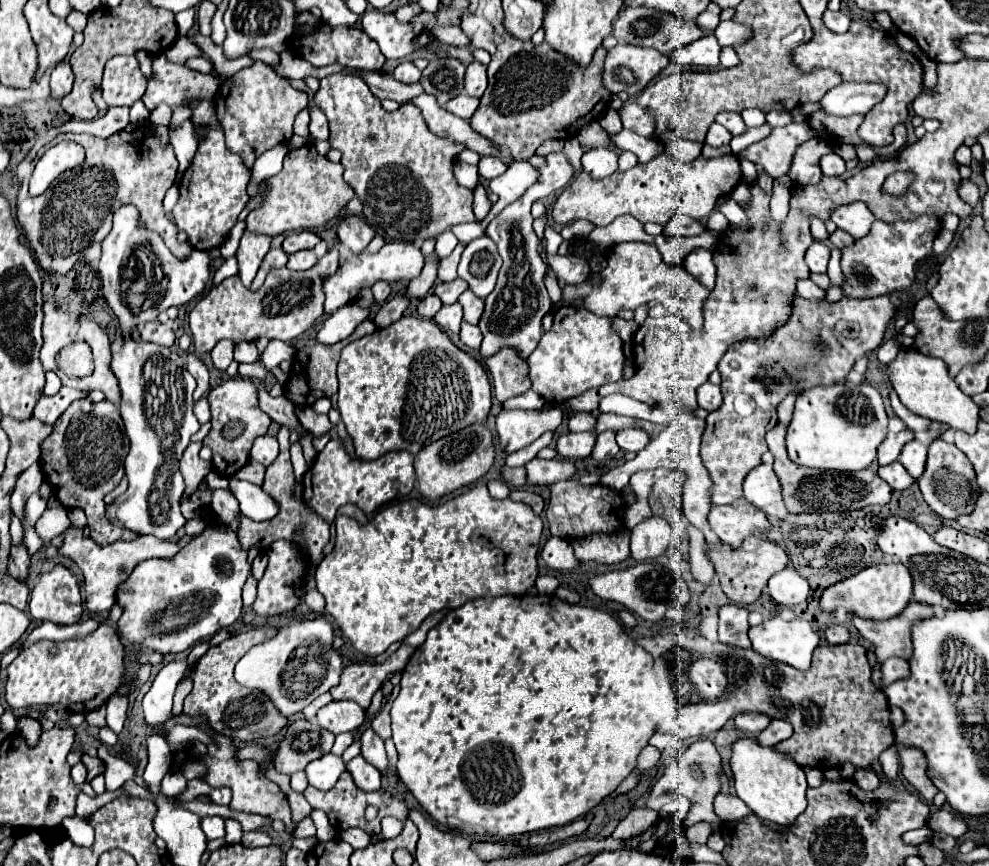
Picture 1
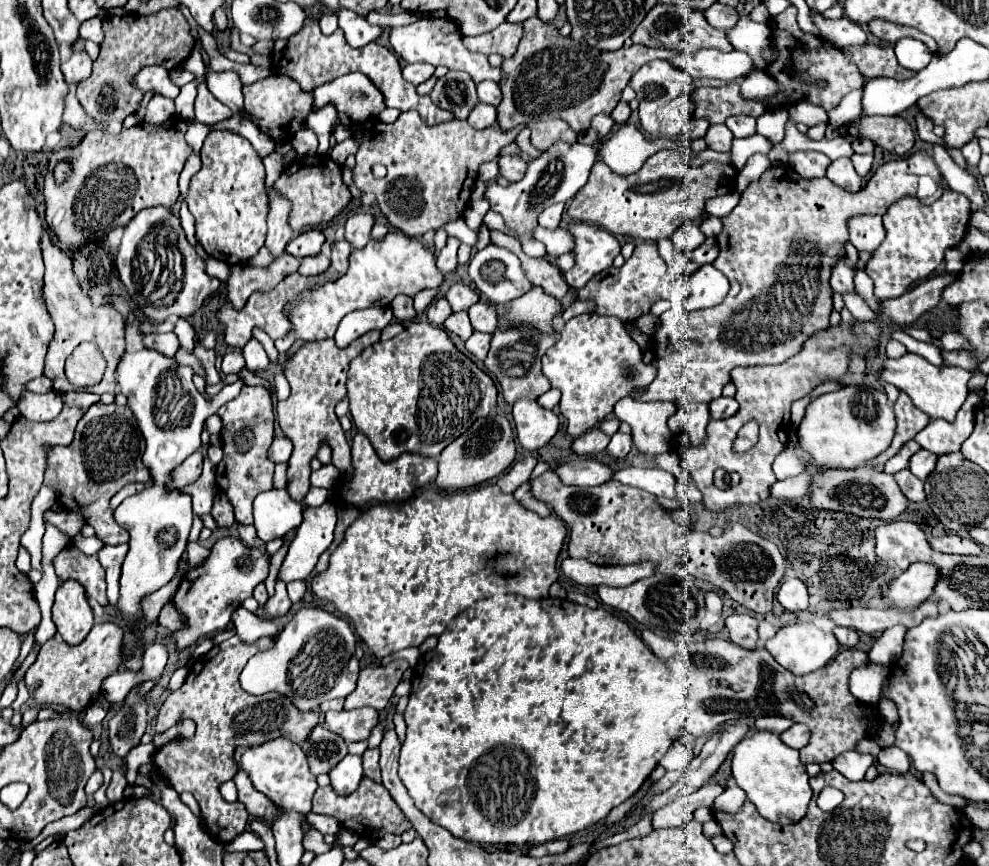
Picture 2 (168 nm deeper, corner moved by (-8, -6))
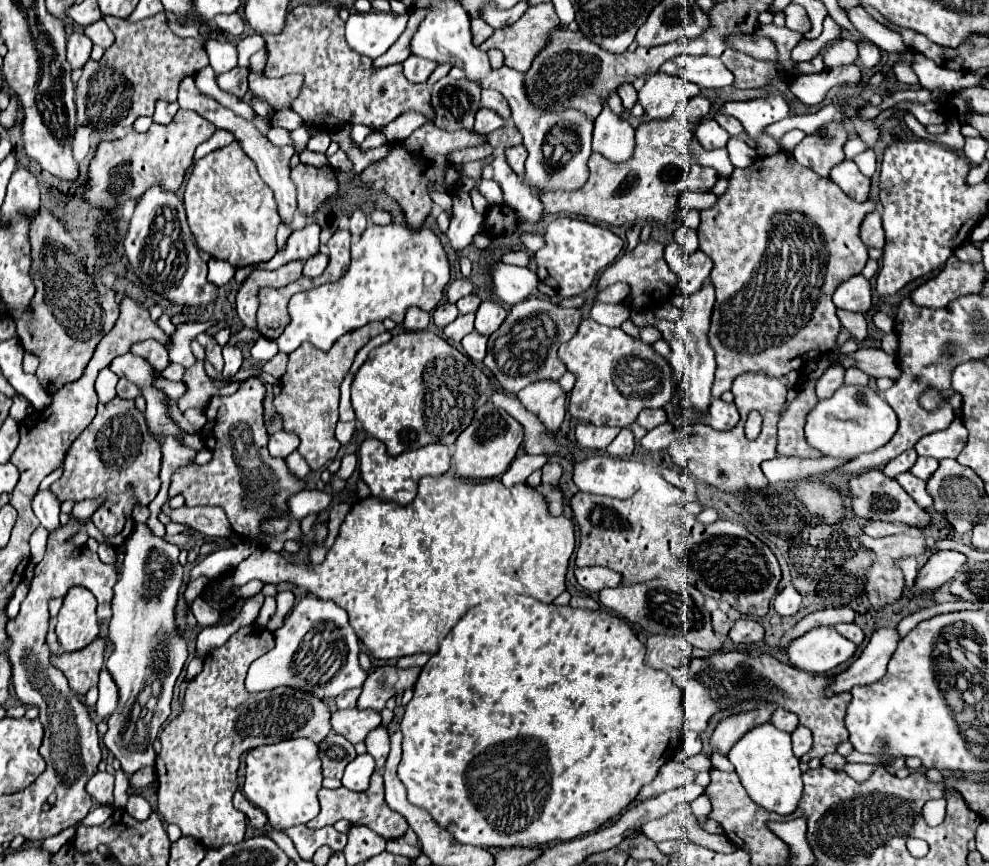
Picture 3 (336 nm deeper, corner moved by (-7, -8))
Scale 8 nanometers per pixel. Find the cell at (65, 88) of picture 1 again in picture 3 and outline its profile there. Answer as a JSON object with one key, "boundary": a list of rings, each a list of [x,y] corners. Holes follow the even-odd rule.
{"boundary":[[[84,32],[70,34],[70,38],[68,38],[68,62],[72,64],[72,68],[82,68],[90,58],[90,50],[92,50],[92,40],[86,38]]]}

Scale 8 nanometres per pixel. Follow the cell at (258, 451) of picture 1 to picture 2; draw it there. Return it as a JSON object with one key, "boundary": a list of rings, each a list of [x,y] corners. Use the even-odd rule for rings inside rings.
{"boundary":[[[285,436],[283,438],[275,438],[271,448],[269,448],[269,460],[275,462],[275,464],[281,464],[281,462],[287,462],[289,456],[293,452],[293,446],[291,446],[291,440],[287,440]]]}

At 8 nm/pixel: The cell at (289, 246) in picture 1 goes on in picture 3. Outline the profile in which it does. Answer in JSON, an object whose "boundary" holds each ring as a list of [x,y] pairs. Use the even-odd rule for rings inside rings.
{"boundary":[[[306,224],[302,230],[294,230],[282,250],[276,252],[276,256],[268,262],[255,264],[255,268],[275,270],[286,262],[293,260],[308,260],[314,254],[318,254],[320,248],[320,226],[318,224]]]}

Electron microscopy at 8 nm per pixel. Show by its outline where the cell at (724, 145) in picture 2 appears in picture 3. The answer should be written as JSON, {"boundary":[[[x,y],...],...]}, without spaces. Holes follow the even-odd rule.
{"boundary":[[[712,118],[702,120],[702,122],[698,124],[698,128],[694,130],[694,136],[696,136],[696,140],[700,142],[700,146],[702,146],[704,150],[724,148],[726,142],[728,142],[728,138],[730,138],[730,136],[726,134],[726,130],[724,130],[716,120],[712,120]]]}

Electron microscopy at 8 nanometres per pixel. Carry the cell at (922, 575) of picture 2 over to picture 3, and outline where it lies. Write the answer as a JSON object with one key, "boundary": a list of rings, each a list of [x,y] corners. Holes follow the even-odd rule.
{"boundary":[[[940,550],[930,556],[926,566],[918,572],[916,578],[916,590],[930,592],[944,584],[948,584],[960,570],[960,566],[966,564],[966,556],[956,550]]]}

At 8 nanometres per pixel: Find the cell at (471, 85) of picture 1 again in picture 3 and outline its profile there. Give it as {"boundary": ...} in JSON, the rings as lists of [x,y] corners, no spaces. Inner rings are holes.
{"boundary":[[[482,90],[482,106],[498,112],[504,120],[510,118],[508,102],[506,102],[506,98],[502,98],[502,94],[496,92],[496,90]]]}

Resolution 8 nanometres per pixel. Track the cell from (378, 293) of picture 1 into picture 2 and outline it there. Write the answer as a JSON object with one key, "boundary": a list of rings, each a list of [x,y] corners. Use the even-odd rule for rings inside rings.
{"boundary":[[[405,294],[395,296],[395,300],[391,302],[391,310],[393,310],[393,316],[395,316],[399,322],[405,322],[405,320],[413,318],[413,316],[415,316],[413,298],[411,298],[411,296],[405,296]]]}

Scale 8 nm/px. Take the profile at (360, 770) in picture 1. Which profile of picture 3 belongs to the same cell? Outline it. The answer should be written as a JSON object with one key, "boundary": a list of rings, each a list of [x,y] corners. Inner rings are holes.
{"boundary":[[[378,726],[374,728],[368,736],[366,736],[366,746],[368,752],[374,756],[376,760],[376,770],[382,770],[388,752],[390,752],[390,736],[388,736],[388,728],[386,726]]]}

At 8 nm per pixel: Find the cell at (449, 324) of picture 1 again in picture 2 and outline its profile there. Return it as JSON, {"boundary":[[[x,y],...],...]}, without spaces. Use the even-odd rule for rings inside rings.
{"boundary":[[[453,312],[453,314],[443,322],[443,328],[449,330],[449,332],[455,332],[463,342],[473,334],[473,326],[471,326],[471,322],[469,322],[467,312]]]}

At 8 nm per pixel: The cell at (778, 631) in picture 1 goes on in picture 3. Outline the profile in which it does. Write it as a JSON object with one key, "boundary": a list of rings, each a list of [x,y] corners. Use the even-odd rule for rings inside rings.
{"boundary":[[[814,628],[814,630],[806,632],[802,638],[796,638],[794,642],[790,642],[790,646],[786,648],[786,654],[788,654],[790,662],[798,670],[812,672],[812,674],[826,674],[826,672],[830,672],[838,664],[842,664],[848,658],[852,658],[854,652],[856,652],[856,644],[850,642],[848,638],[840,636],[834,628]]]}

